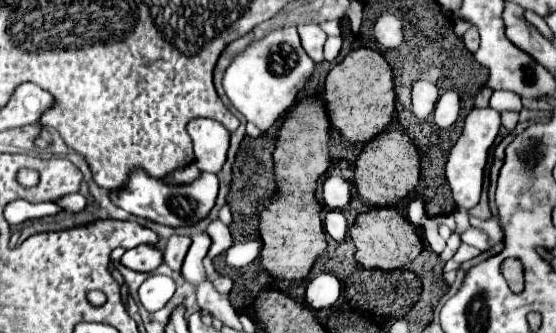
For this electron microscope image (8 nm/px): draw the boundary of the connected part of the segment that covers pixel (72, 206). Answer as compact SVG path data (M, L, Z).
M79 192L66 195L62 201L58 201L58 205L60 205L64 211L78 213L83 210L83 197Z

